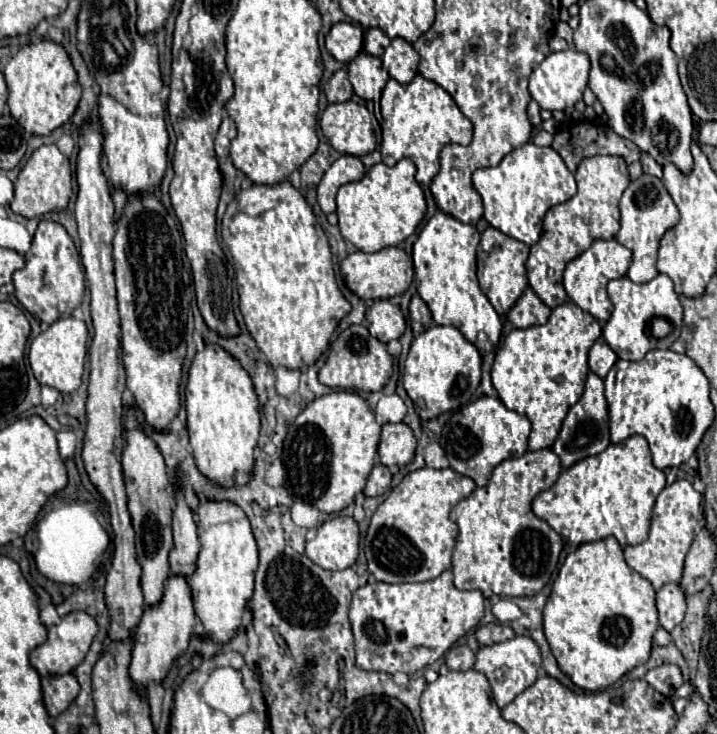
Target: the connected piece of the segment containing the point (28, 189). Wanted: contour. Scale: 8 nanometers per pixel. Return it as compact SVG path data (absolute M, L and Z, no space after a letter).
M41 146L37 148L23 170L19 172L19 178L15 180L15 198L11 202L11 210L15 214L21 214L25 218L35 218L35 216L45 216L55 210L67 208L71 196L71 166L69 158L55 146Z

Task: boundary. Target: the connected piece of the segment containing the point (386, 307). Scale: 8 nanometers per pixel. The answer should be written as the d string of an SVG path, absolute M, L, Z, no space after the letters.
M377 300L369 310L367 310L367 322L369 322L369 332L371 336L377 336L381 342L397 340L405 332L405 318L399 306L391 304L389 300Z

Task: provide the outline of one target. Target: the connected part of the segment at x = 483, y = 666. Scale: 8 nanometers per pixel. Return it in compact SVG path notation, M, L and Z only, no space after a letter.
M515 636L511 640L481 648L477 652L477 662L473 668L487 676L493 688L493 700L497 702L499 708L505 708L509 702L515 700L515 696L519 696L525 688L529 688L537 680L539 670L541 670L541 652L533 638Z

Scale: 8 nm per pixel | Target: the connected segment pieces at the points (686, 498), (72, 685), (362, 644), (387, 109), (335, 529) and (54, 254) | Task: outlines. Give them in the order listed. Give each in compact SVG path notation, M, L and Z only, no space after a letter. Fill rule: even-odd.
M675 480L671 486L667 486L657 496L657 502L655 502L655 508L653 508L653 518L651 518L649 538L641 544L625 548L625 562L635 572L639 572L643 578L647 578L653 584L655 590L659 590L663 584L681 580L685 556L691 548L691 542L693 542L695 534L701 528L699 500L701 500L701 494L693 490L691 482Z
M71 672L61 674L61 676L45 676L45 678L41 678L41 684L43 684L45 708L51 718L65 712L67 706L79 694L79 682Z
M445 570L441 576L433 578L433 580L427 580L427 582L417 582L417 584L385 584L385 582L375 582L375 584L365 584L361 586L355 594L353 594L353 600L351 600L351 606L349 606L349 620L351 620L351 626L353 626L353 636L355 636L355 652L357 652L357 666L363 668L363 670L375 670L375 672L387 672L387 674L395 674L395 672L405 672L405 674L413 674L417 670L421 670L423 666L431 664L431 656L437 656L441 658L453 642L457 642L461 636L465 636L471 628L475 628L479 624L479 620L483 618L483 610L485 610L485 598L481 594L481 590L469 590L469 592L461 592L453 586L453 572L451 570ZM421 648L429 648L433 654L431 656L425 656L425 664L423 664L423 656L419 654Z
M417 74L409 84L399 84L395 78L389 78L381 96L381 116L382 162L395 166L403 158L413 160L419 184L429 184L439 172L439 152L445 144L469 144L473 134L471 120L463 116L449 92L421 74Z
M335 516L317 528L317 536L307 542L307 556L325 570L345 570L359 556L359 526L349 516Z
M53 220L39 222L31 248L25 254L25 268L13 274L13 284L17 300L33 318L45 324L71 316L71 312L81 304L85 292L85 272L75 242L61 224Z

